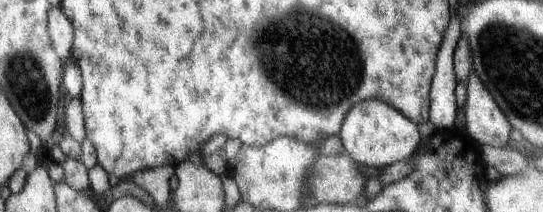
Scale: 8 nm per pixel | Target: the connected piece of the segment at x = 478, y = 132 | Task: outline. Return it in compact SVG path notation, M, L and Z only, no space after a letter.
M474 71L469 75L462 109L465 116L463 130L478 145L504 147L511 144L509 133L512 126Z

